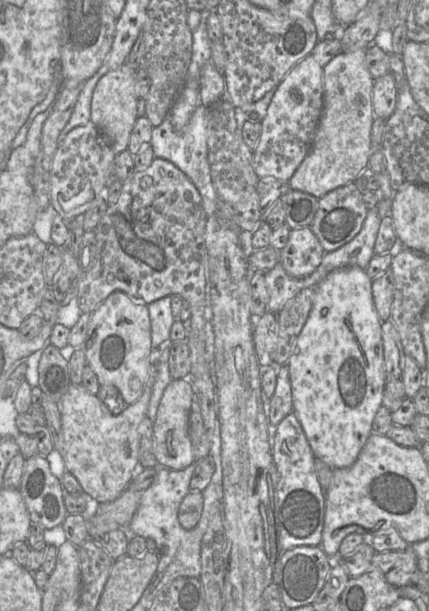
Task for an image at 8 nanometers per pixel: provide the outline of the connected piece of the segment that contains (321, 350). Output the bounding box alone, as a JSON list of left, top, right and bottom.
[287,266,386,469]

